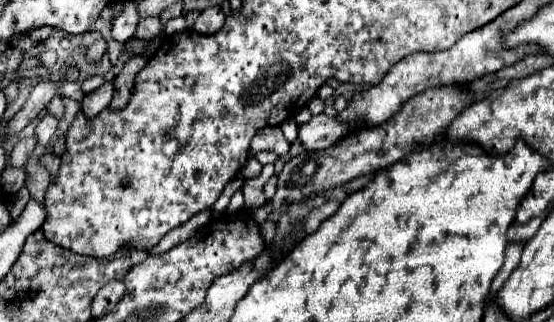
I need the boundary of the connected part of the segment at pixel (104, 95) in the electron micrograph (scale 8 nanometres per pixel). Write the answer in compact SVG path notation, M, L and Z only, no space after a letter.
M105 81L99 89L91 91L85 95L83 103L81 103L81 109L87 117L95 117L99 111L103 111L105 107L109 107L111 103L111 97L113 97L113 83L111 81Z

